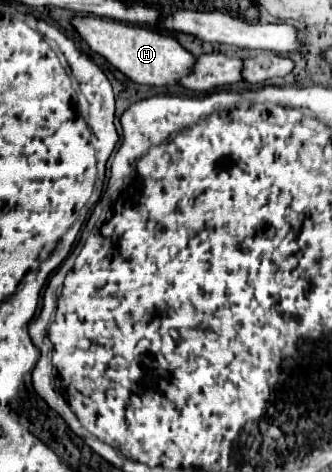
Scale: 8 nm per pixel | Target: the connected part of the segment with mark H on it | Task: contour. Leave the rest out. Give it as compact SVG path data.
M73 17L71 25L93 53L105 57L125 77L129 77L139 85L163 87L163 85L179 83L189 69L193 71L195 57L185 47L181 47L173 35L165 31L157 31L141 25L125 25L121 21L111 21L101 17Z

